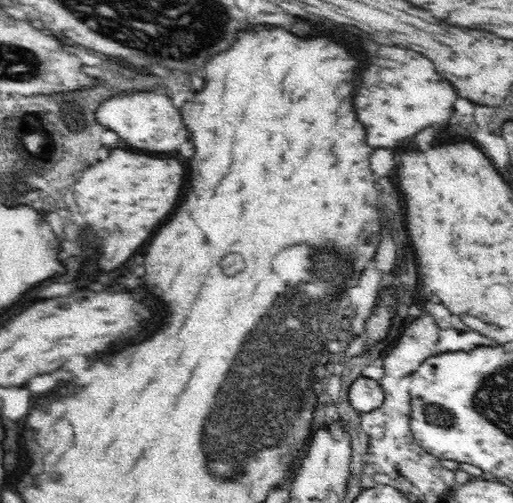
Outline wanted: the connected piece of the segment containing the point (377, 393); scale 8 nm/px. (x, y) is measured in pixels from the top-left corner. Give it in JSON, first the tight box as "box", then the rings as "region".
{"box":[348,376,385,414],"region":[[[360,376],[348,389],[350,404],[361,414],[380,408],[385,402],[383,388],[378,381],[369,377]]]}

